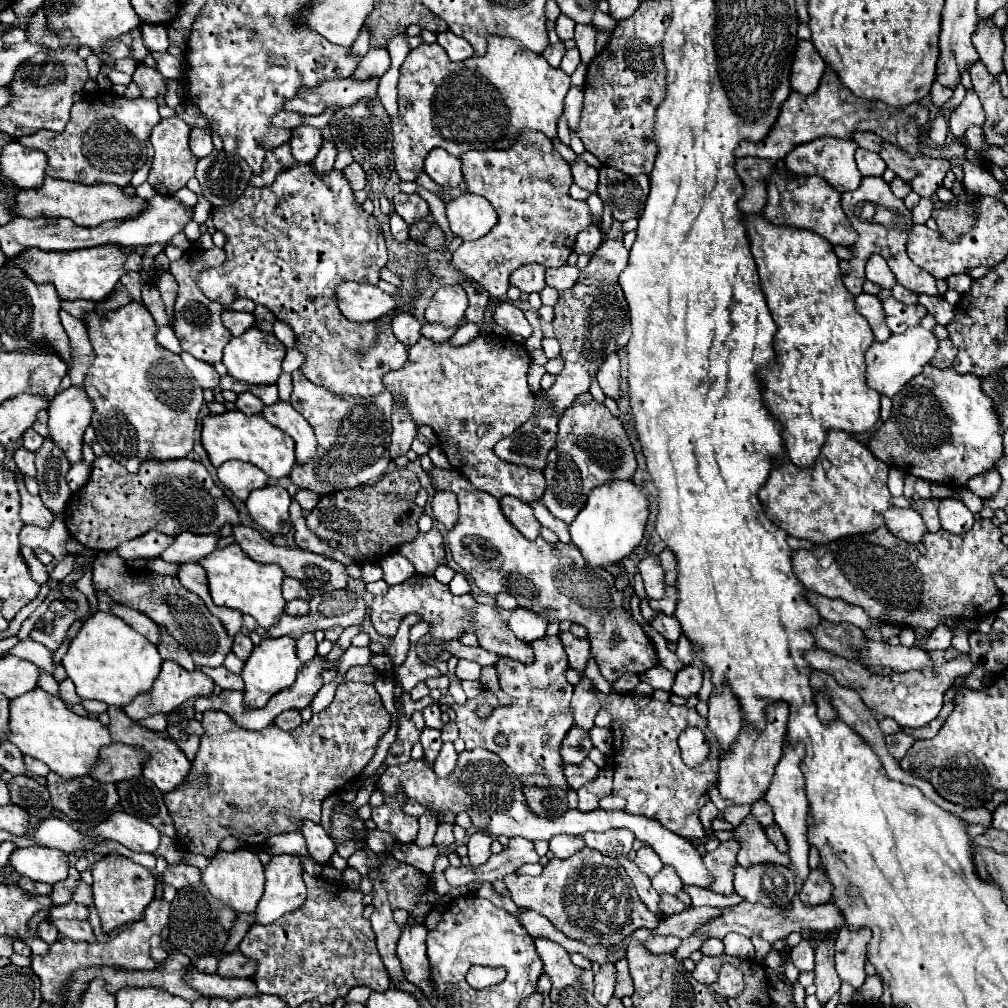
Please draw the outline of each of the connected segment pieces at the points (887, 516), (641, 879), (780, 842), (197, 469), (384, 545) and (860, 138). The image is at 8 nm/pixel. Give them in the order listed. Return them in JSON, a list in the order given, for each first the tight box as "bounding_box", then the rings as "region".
[{"bounding_box":[883,508,927,548],"region":[[[889,508],[883,512],[885,528],[893,532],[897,538],[907,540],[909,544],[915,544],[917,548],[923,548],[921,538],[927,532],[921,516],[913,508]]]},{"bounding_box":[619,858,665,918],"region":[[[619,858],[619,862],[623,862],[627,874],[631,876],[631,880],[633,880],[633,884],[635,884],[635,890],[637,890],[637,894],[639,894],[639,898],[641,898],[641,902],[645,902],[645,906],[647,906],[651,912],[655,912],[659,918],[665,918],[665,916],[659,914],[659,910],[657,910],[659,894],[653,890],[651,880],[633,864],[633,860],[629,860],[629,858]]]},{"bounding_box":[765,824,789,852],"region":[[[777,824],[767,826],[767,828],[765,828],[765,832],[767,832],[769,840],[777,846],[777,850],[779,850],[779,852],[787,852],[787,850],[789,850],[789,846],[787,846],[787,842],[785,842],[785,838],[783,838],[783,832],[781,832],[781,828],[777,828]]]},{"bounding_box":[63,454,239,552],"region":[[[105,454],[95,456],[87,484],[81,490],[73,492],[73,502],[69,500],[69,504],[63,512],[63,518],[65,518],[69,534],[77,542],[81,542],[85,548],[101,550],[101,552],[115,550],[121,542],[143,536],[151,528],[159,530],[167,536],[179,536],[181,532],[213,534],[213,532],[219,532],[225,522],[239,524],[235,506],[223,494],[223,490],[213,482],[211,474],[207,472],[207,468],[201,462],[193,462],[187,458],[165,460],[165,464],[161,464],[161,460],[145,460],[145,464],[141,464],[141,472],[131,474],[131,472],[125,472],[125,468],[121,468],[121,464],[117,464],[117,460],[113,460],[111,456],[105,456]]]},{"bounding_box":[307,470,423,562],"region":[[[393,470],[379,478],[375,484],[365,484],[353,490],[341,490],[331,496],[323,496],[317,508],[307,518],[309,530],[323,538],[333,550],[341,550],[345,556],[357,562],[379,562],[391,554],[397,544],[409,542],[417,536],[417,520],[423,508],[415,504],[419,492],[419,478],[411,470]]]},{"bounding_box":[851,132,881,152],"region":[[[855,132],[853,136],[851,136],[861,148],[865,148],[865,150],[871,150],[871,152],[879,152],[881,150],[881,138],[877,136],[877,134],[871,134],[871,132]]]}]

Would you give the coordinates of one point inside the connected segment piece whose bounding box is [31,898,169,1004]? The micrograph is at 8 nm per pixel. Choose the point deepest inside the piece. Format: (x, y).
(129, 950)

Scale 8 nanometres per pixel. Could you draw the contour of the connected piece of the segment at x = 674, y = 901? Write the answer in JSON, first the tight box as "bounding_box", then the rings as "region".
{"bounding_box":[661,896,687,916],"region":[[[661,896],[661,908],[665,908],[665,916],[673,916],[683,912],[687,906],[677,896]]]}

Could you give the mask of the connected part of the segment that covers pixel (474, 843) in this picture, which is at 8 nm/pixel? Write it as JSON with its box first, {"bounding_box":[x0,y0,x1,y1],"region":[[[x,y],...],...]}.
{"bounding_box":[467,832,491,866],"region":[[[475,832],[469,838],[467,848],[469,848],[471,866],[481,866],[489,860],[489,846],[491,846],[491,838],[485,832]]]}

